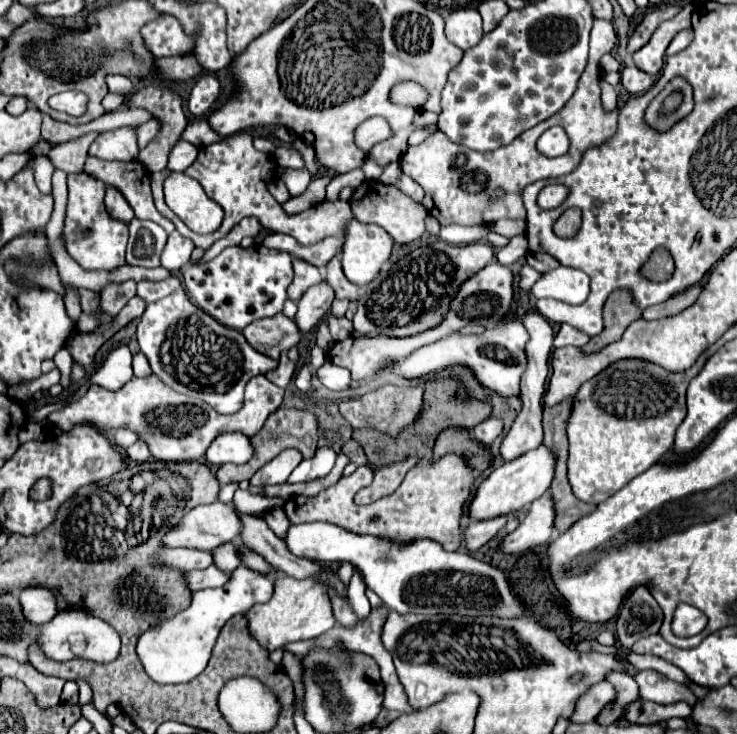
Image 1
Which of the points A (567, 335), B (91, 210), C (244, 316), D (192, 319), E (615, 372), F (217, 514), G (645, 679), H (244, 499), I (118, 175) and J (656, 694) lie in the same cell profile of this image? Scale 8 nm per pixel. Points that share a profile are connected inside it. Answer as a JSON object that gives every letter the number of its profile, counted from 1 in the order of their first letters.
{"A":1,"B":2,"C":3,"D":4,"E":5,"F":6,"G":7,"H":8,"I":9,"J":7}

